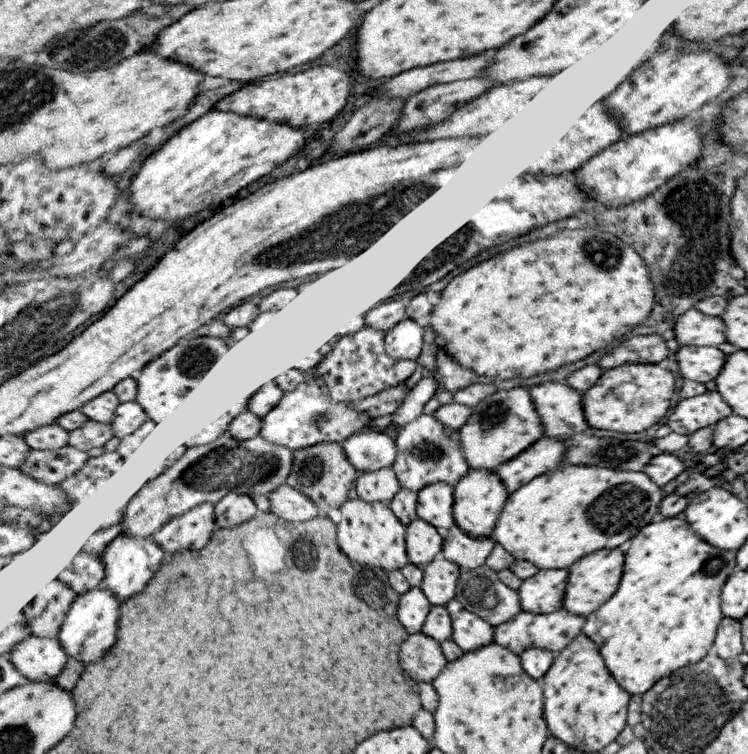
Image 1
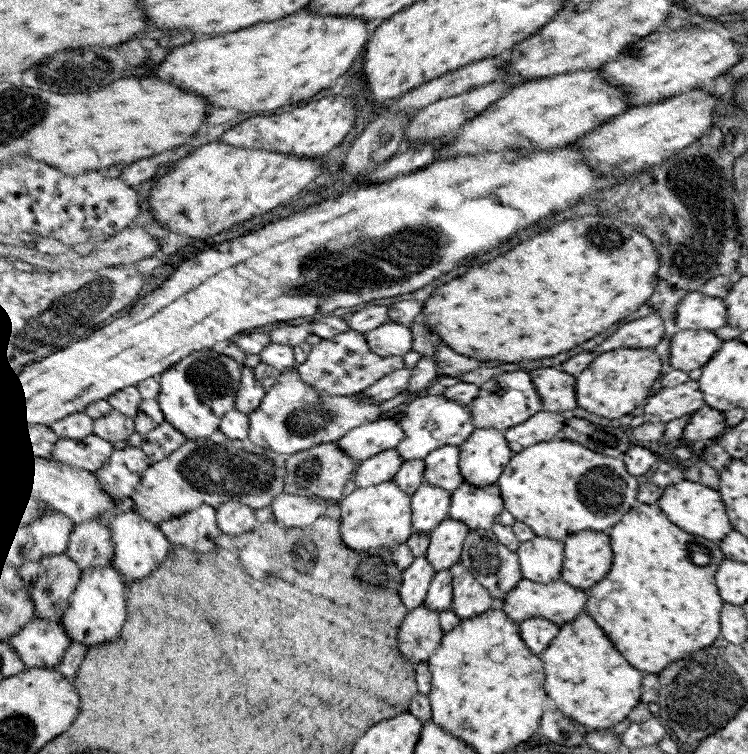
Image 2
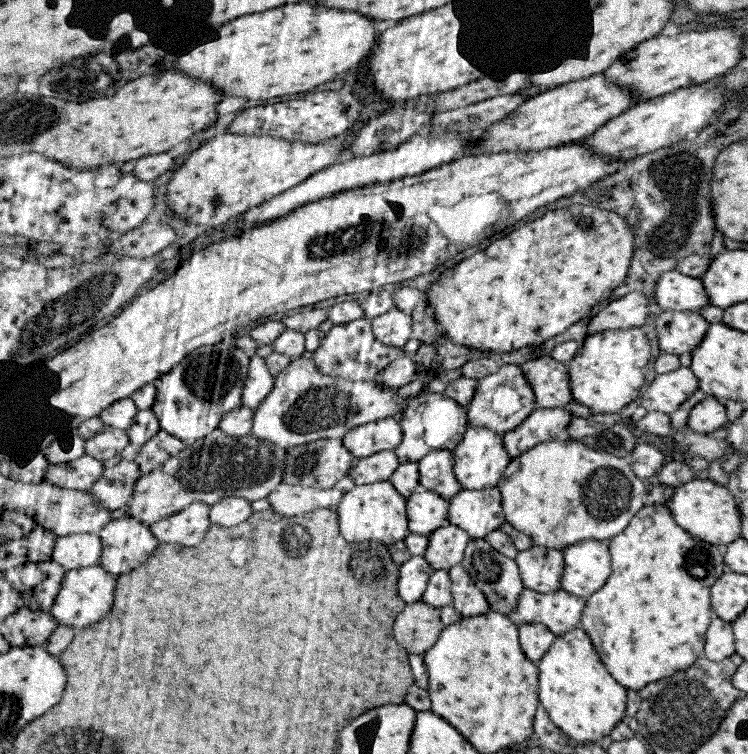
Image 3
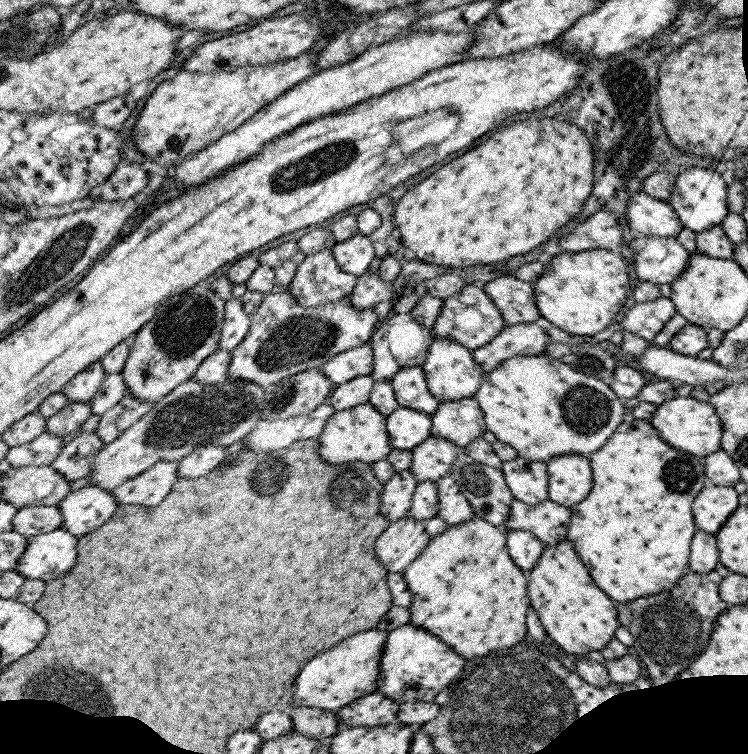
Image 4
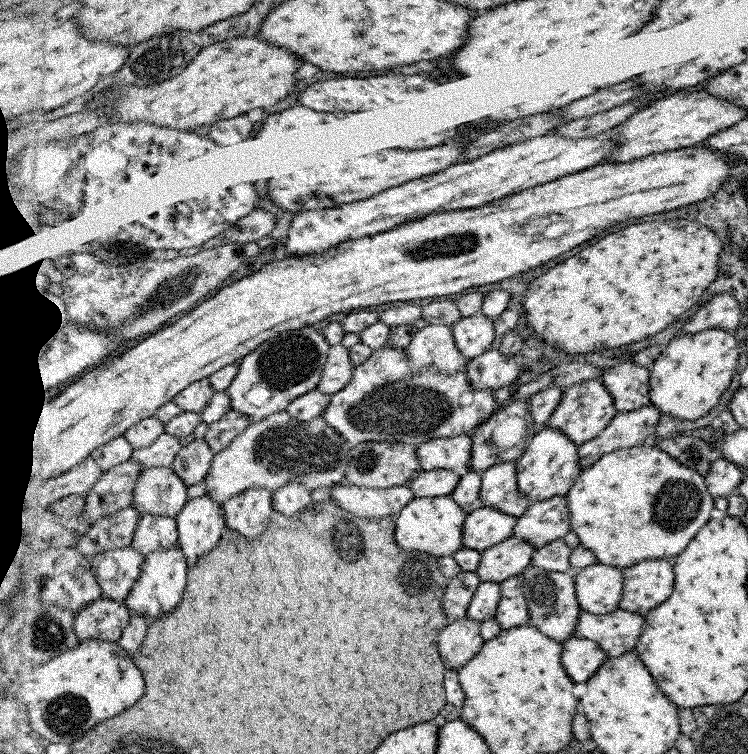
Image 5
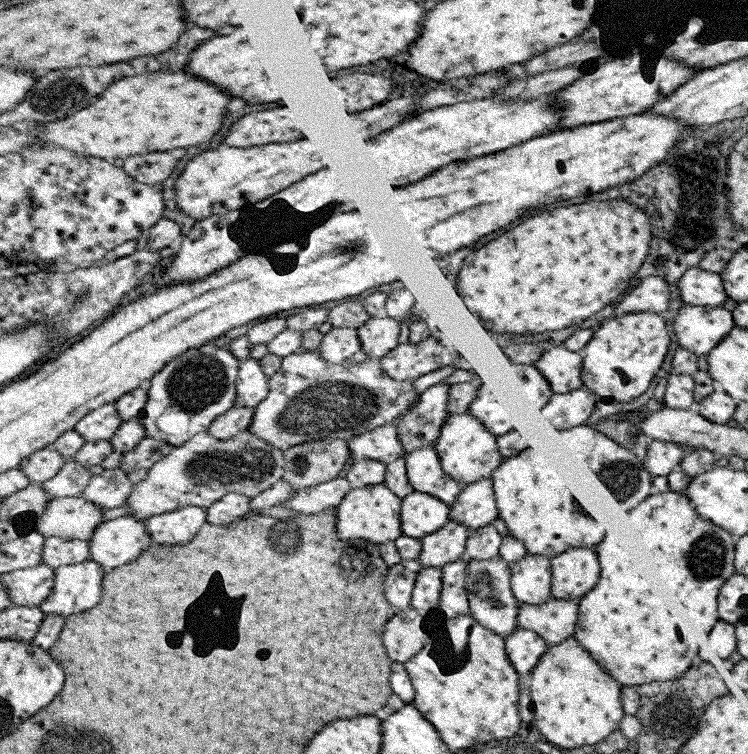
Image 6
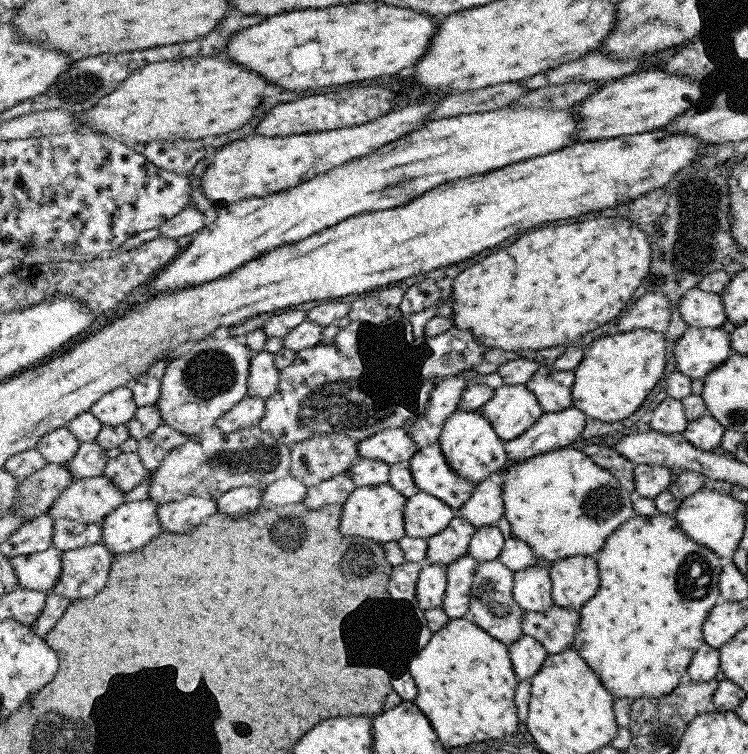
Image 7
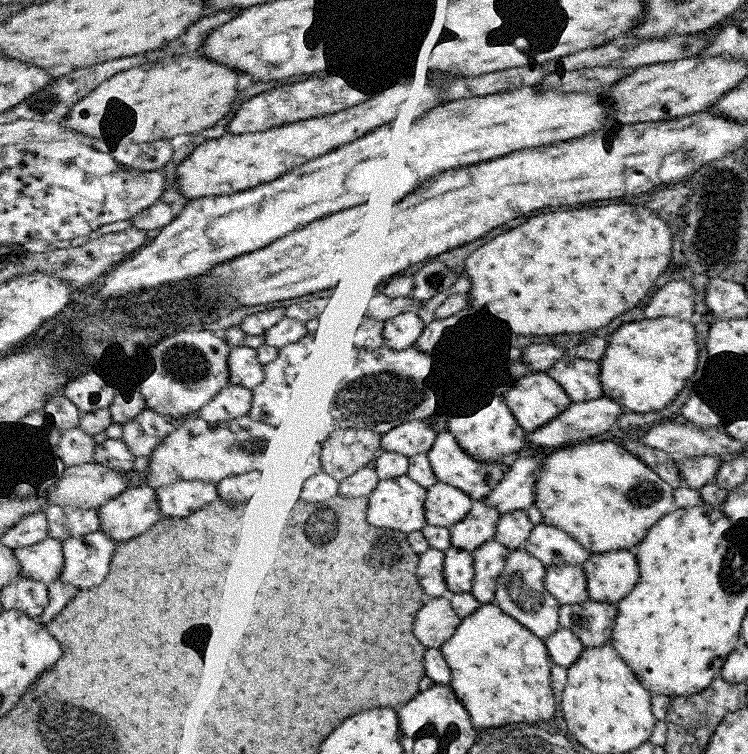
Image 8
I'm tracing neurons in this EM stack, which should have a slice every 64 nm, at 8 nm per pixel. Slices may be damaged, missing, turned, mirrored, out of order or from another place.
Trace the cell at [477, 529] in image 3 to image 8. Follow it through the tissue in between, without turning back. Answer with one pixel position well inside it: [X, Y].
[516, 494]

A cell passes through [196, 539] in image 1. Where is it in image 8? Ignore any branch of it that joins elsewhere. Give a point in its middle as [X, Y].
[187, 497]

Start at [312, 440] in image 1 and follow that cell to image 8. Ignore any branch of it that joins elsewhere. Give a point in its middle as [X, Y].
[349, 388]

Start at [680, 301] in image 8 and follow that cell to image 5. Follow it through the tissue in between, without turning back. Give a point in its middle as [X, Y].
[724, 313]

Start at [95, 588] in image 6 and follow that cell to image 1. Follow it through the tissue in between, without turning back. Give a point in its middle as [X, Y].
[90, 631]

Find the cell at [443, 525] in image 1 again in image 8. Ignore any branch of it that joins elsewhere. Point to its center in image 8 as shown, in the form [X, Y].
[452, 464]

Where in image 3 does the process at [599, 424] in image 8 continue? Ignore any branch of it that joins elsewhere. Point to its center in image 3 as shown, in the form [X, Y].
[542, 426]

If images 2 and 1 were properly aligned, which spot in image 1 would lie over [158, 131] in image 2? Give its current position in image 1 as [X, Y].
[158, 104]

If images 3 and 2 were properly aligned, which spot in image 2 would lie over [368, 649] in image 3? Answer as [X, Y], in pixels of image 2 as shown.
[373, 662]

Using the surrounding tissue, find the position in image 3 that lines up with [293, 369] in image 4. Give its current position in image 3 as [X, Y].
[318, 434]

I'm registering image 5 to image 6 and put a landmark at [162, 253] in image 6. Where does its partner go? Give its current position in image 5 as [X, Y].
[263, 239]

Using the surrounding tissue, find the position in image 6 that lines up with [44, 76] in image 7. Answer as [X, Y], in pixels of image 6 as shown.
[20, 90]

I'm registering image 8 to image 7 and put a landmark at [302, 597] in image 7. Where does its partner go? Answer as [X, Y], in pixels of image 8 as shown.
[331, 595]

